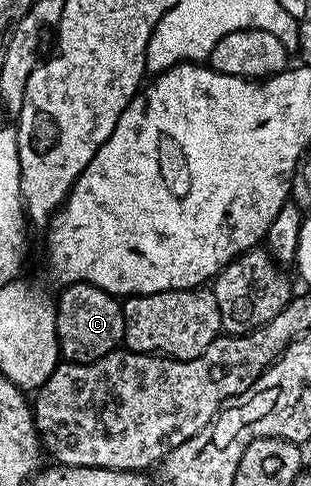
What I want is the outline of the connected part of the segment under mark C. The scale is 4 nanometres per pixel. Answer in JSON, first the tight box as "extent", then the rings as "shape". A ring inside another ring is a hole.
{"extent":[56,282,124,363],"shape":[[[71,282],[56,298],[56,346],[67,362],[88,363],[108,356],[124,342],[124,312],[115,295],[90,282]]]}

